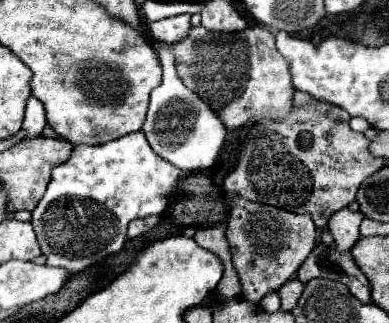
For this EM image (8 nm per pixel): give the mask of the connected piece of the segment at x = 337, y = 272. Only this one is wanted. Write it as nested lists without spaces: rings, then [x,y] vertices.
[[[330,247],[312,249],[308,259],[298,269],[298,279],[302,283],[308,283],[310,279],[316,279],[316,277],[328,277],[328,279],[342,281],[350,289],[350,293],[356,295],[356,299],[360,299],[362,303],[372,301],[370,283],[366,275],[356,267],[350,253],[338,255],[338,251]]]

